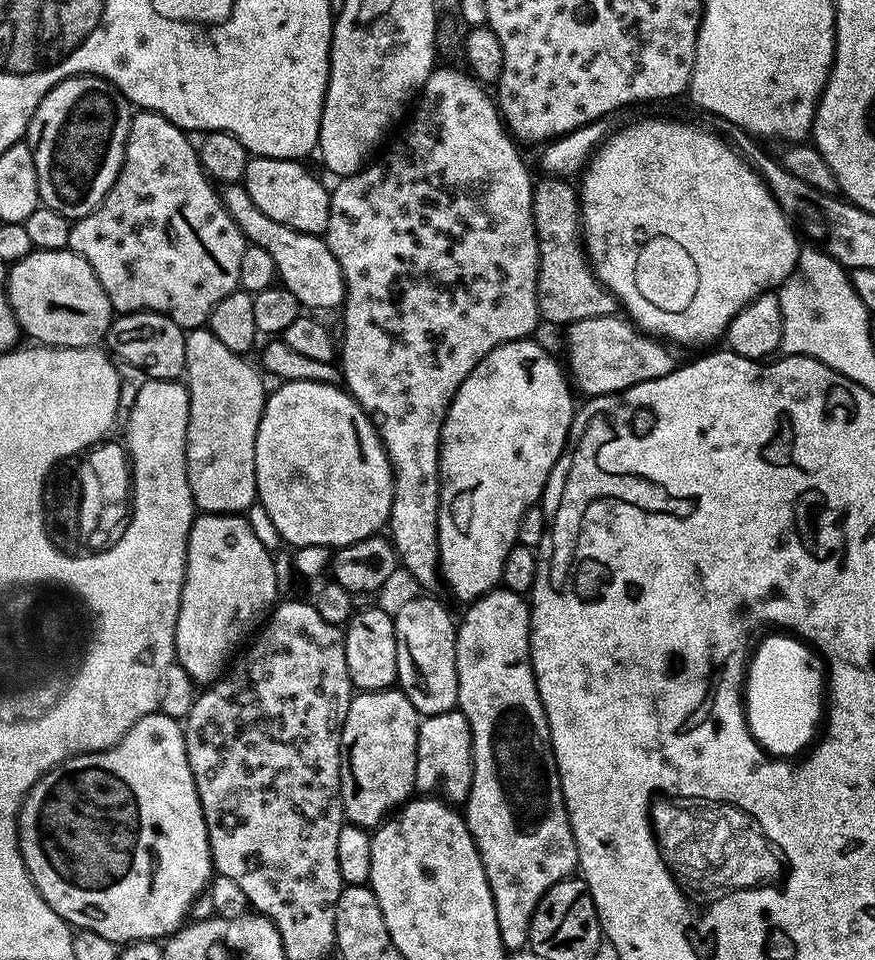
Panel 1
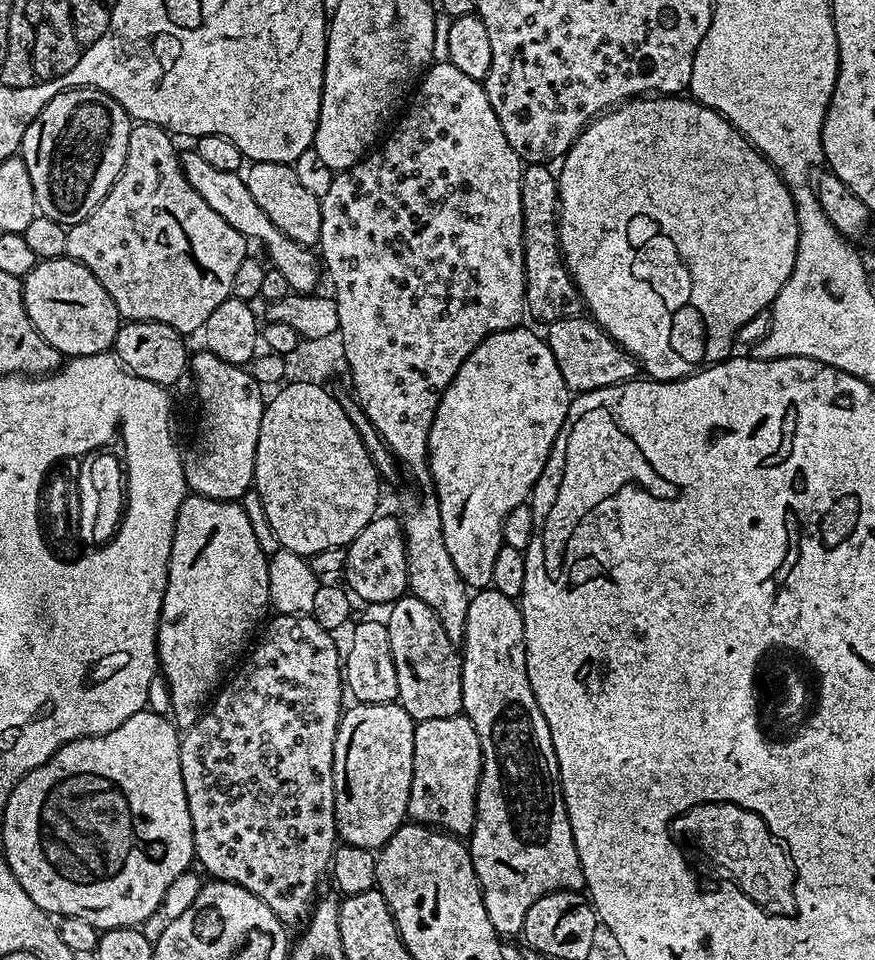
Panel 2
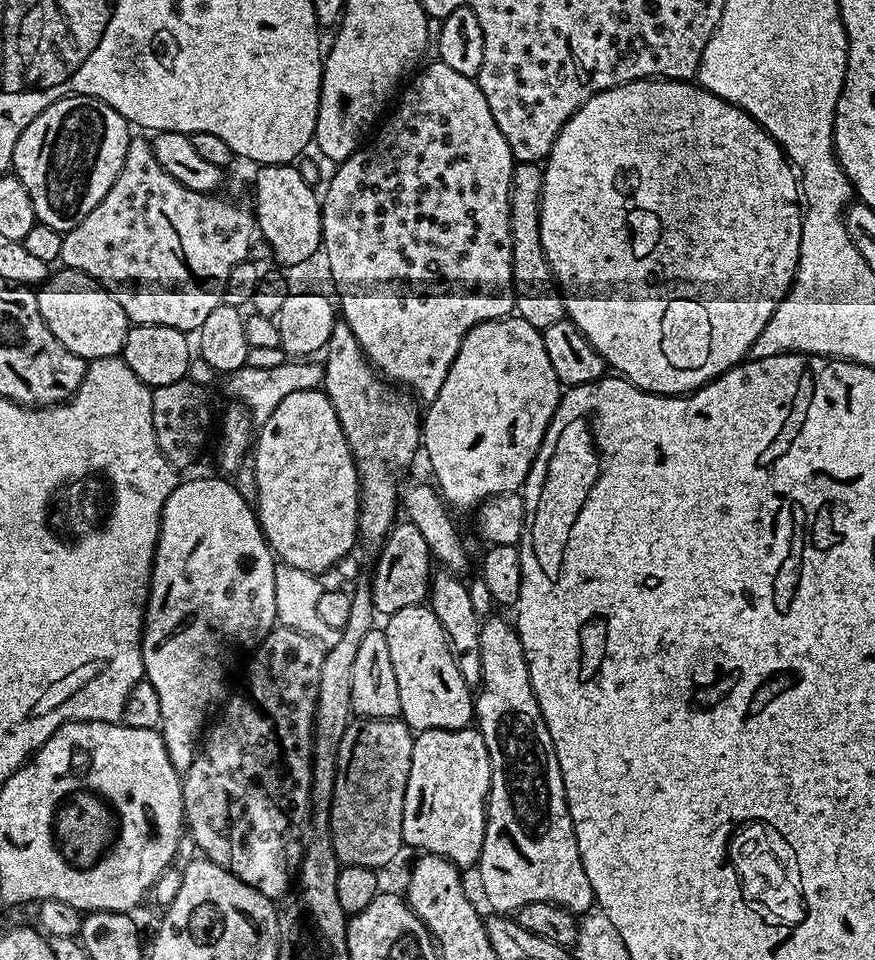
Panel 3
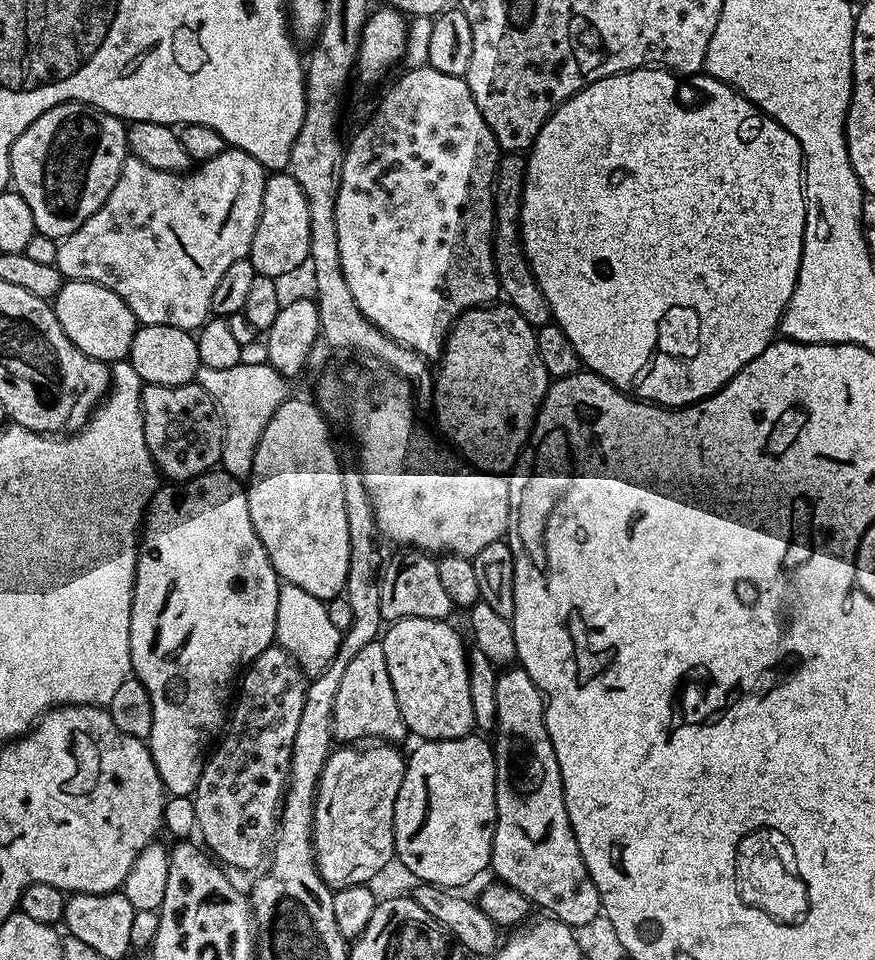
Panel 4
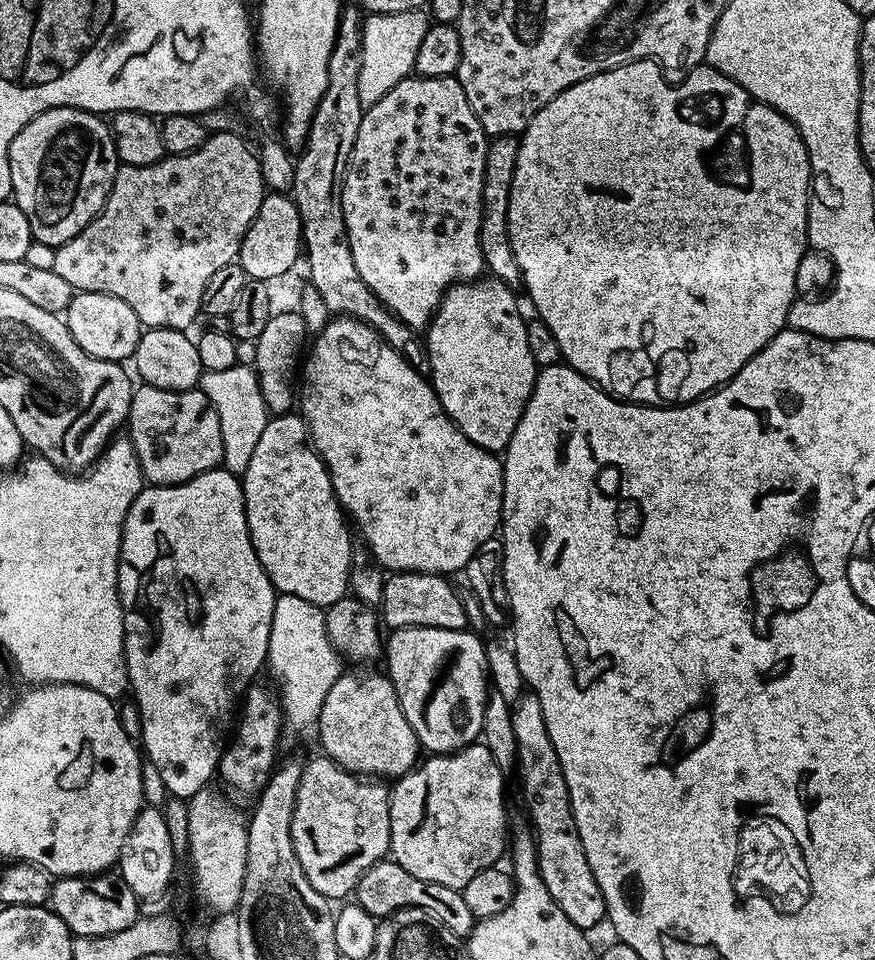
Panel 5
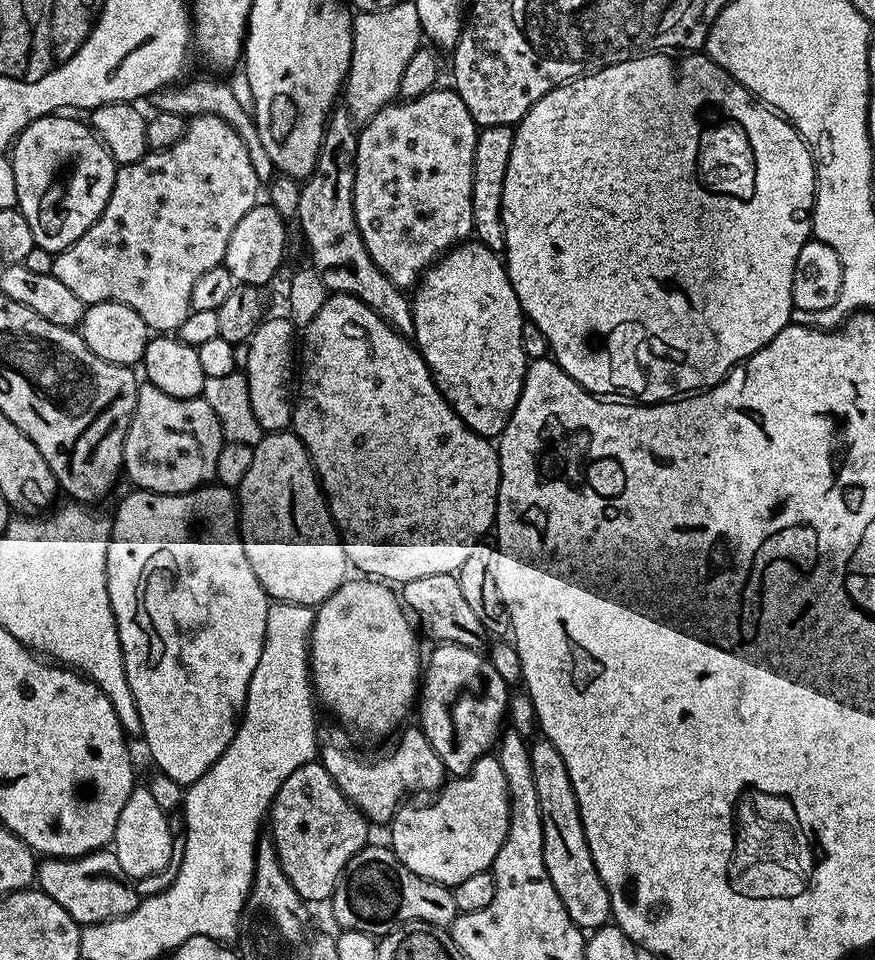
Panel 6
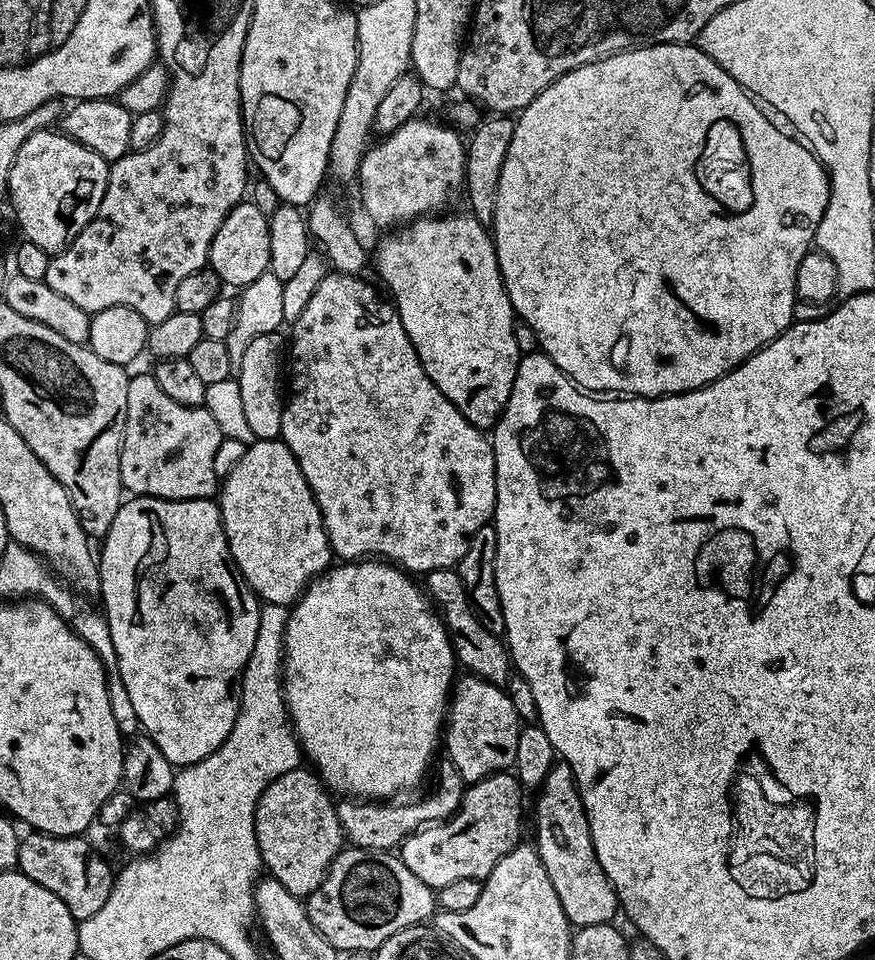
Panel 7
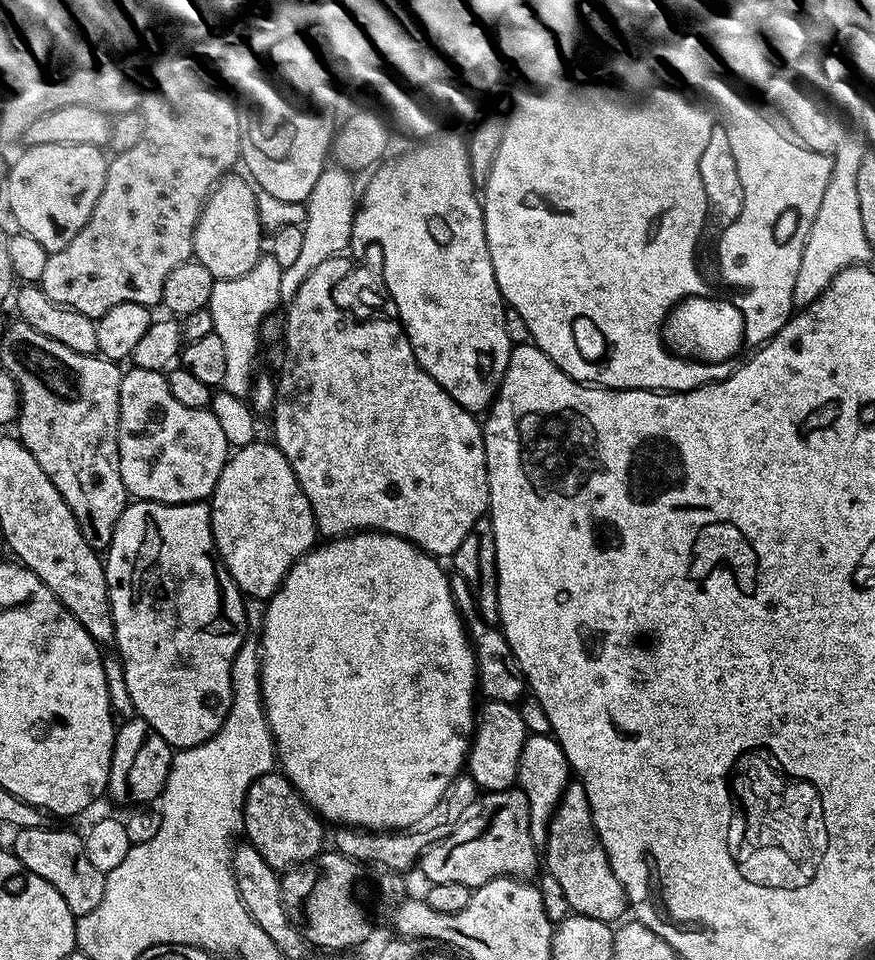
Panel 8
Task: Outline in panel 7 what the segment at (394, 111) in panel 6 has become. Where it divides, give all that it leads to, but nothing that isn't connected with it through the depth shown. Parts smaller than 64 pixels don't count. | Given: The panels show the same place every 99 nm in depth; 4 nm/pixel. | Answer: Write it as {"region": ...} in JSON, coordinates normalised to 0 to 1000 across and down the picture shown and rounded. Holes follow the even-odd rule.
{"region":[[[465,125],[455,135],[442,139],[434,147],[426,149],[411,167],[409,193],[416,221],[438,240],[447,239],[458,231],[470,231],[479,226],[502,222],[517,204],[517,188],[530,186],[531,147],[522,134],[498,125]]]}

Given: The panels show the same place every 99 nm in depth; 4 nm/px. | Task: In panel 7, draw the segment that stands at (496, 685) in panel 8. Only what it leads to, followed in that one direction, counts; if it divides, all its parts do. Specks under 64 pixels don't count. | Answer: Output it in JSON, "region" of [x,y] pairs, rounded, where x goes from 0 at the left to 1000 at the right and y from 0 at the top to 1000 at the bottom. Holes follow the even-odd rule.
{"region":[[[520,591],[502,592],[488,597],[487,604],[489,604],[487,616],[495,630],[505,639],[507,653],[511,654],[512,663],[517,667],[517,676],[525,695],[538,703],[550,704],[561,713],[579,714],[587,703],[587,693],[585,684],[581,682],[581,672],[573,664],[560,660],[560,656],[551,652],[551,648],[546,648],[525,595]]]}

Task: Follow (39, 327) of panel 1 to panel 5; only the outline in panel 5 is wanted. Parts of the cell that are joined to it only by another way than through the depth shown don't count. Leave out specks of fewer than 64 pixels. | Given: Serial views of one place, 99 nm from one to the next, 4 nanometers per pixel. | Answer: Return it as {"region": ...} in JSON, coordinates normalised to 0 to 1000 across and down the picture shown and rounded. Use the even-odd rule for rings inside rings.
{"region":[[[87,304],[75,326],[75,336],[85,356],[89,356],[89,360],[94,360],[94,365],[107,373],[142,377],[145,371],[146,374],[154,372],[162,339],[158,327],[153,327],[153,323],[149,323],[139,310],[130,310],[126,306]]]}

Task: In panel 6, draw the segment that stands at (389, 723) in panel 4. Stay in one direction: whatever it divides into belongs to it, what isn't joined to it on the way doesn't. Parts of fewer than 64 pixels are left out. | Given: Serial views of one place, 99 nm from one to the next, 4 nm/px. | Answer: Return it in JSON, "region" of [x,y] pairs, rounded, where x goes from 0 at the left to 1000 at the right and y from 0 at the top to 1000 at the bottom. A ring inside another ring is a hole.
{"region":[[[479,757],[465,758],[461,759],[462,768],[454,773],[453,780],[426,796],[415,796],[414,793],[406,792],[395,780],[387,779],[384,775],[375,775],[371,779],[369,776],[365,780],[363,792],[370,797],[373,806],[382,810],[382,819],[391,823],[393,830],[421,853],[422,859],[447,859],[454,842],[463,836],[465,829],[462,828],[465,825],[494,827],[510,816],[507,795],[505,790],[501,790],[501,785],[496,785],[496,777],[491,777]]]}

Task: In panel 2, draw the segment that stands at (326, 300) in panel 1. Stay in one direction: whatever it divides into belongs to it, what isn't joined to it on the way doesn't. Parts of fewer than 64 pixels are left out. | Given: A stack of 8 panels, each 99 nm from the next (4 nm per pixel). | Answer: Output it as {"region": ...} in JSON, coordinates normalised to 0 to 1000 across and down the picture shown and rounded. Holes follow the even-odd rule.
{"region":[[[215,156],[215,159],[211,157],[207,161],[206,172],[210,184],[215,186],[217,194],[222,194],[222,198],[226,198],[231,210],[235,210],[240,219],[254,223],[254,227],[258,227],[258,231],[263,231],[263,235],[267,235],[272,244],[288,252],[294,250],[302,257],[303,265],[311,270],[310,278],[317,279],[327,290],[335,305],[357,306],[362,303],[361,295],[365,294],[366,288],[368,292],[368,275],[362,264],[351,254],[342,254],[327,248],[327,244],[322,244],[322,240],[318,240],[318,235],[313,235],[313,231],[304,227],[304,219],[299,219],[299,215],[290,210],[290,202],[286,202],[274,179],[248,177],[246,173],[238,172],[222,156]]]}

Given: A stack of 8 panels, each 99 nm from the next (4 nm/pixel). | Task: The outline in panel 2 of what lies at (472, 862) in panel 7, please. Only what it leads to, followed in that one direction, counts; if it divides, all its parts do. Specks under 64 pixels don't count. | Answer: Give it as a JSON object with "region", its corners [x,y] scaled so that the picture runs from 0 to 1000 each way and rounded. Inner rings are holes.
{"region":[[[534,746],[481,750],[473,760],[473,806],[469,819],[466,850],[474,857],[488,858],[535,873],[544,859],[544,824],[553,797],[546,765]]]}

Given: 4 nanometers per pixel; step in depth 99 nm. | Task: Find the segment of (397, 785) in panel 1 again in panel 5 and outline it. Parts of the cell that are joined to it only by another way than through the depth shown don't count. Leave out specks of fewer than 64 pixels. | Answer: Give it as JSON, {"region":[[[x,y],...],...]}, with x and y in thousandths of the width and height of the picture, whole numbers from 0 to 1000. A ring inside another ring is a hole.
{"region":[[[362,785],[353,796],[349,795],[344,799],[341,831],[336,835],[336,850],[331,856],[331,873],[336,877],[336,890],[341,890],[341,902],[345,902],[345,910],[350,910],[354,923],[359,923],[359,927],[363,927],[363,931],[371,933],[376,940],[401,934],[418,905],[445,891],[446,825],[434,817],[438,816],[422,815],[397,804],[369,785]]]}

